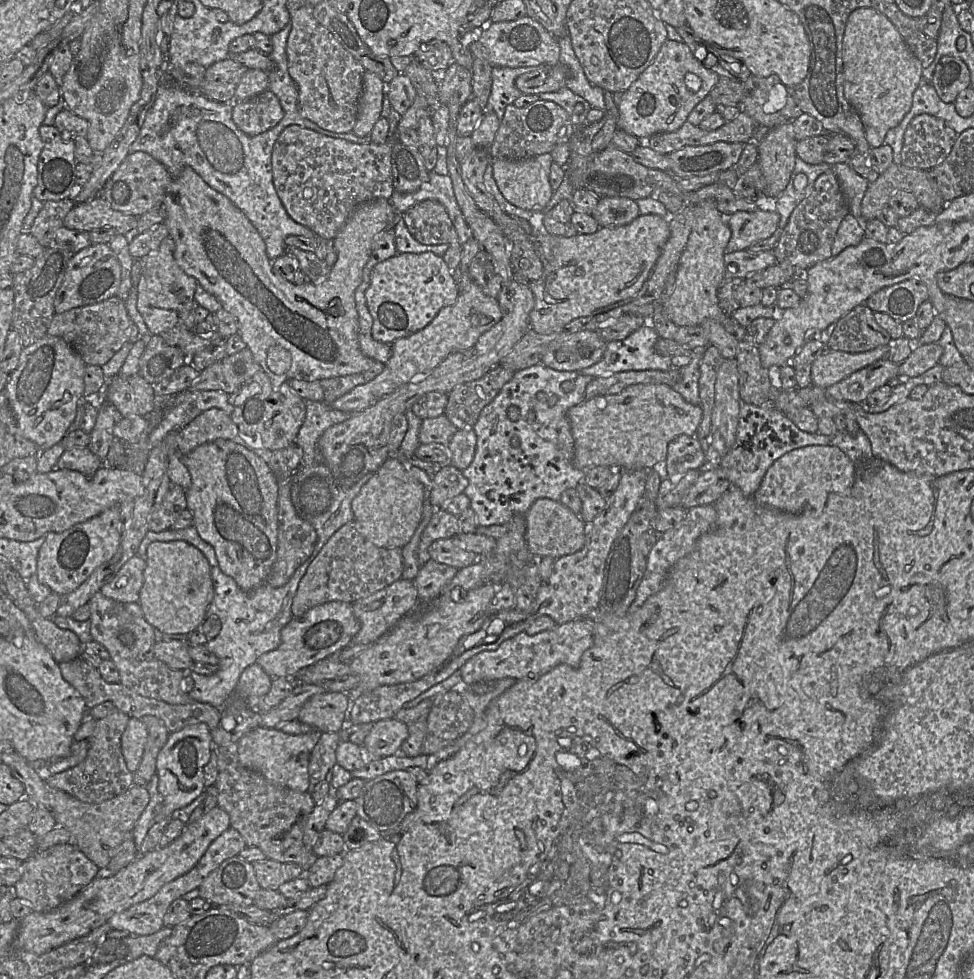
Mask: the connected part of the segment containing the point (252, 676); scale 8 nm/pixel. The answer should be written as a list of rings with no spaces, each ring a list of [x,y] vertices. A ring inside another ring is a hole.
[[[258,664],[248,666],[240,675],[235,688],[235,696],[242,698],[248,707],[257,708],[268,694],[273,679]]]

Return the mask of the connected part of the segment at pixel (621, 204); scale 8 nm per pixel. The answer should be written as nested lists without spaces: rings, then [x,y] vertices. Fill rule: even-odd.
[[[602,197],[592,213],[601,228],[624,226],[639,215],[636,201],[624,197]]]

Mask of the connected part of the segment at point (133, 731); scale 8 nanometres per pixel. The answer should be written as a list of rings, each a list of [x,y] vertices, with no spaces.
[[[130,718],[121,738],[121,750],[131,773],[137,770],[142,760],[147,740],[146,725],[140,719]]]

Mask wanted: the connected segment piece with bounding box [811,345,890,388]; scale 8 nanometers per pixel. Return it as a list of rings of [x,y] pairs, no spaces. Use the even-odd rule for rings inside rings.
[[[890,345],[861,353],[827,350],[812,363],[812,384],[827,388],[884,358],[890,358]]]

